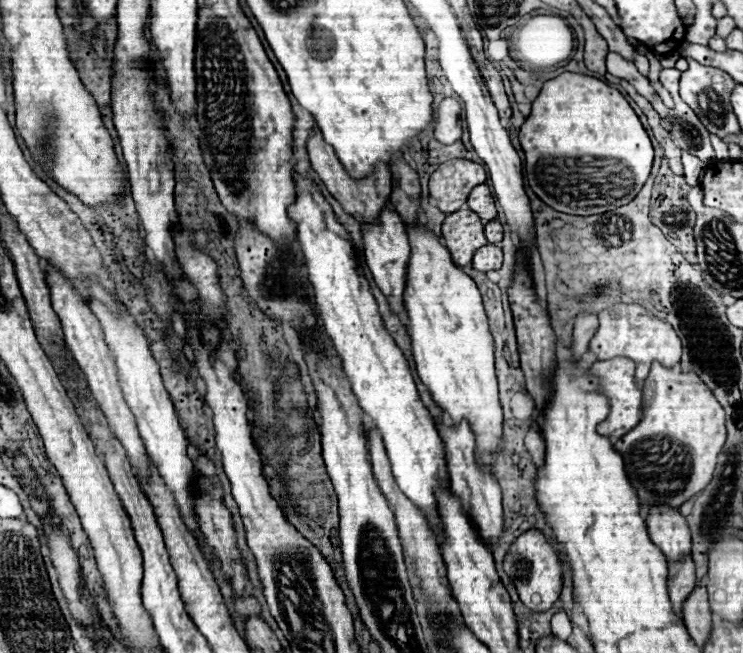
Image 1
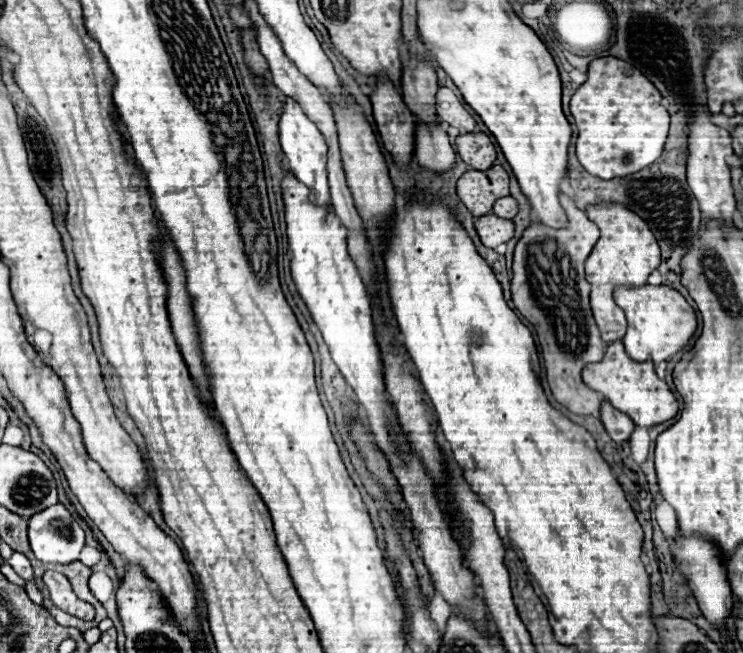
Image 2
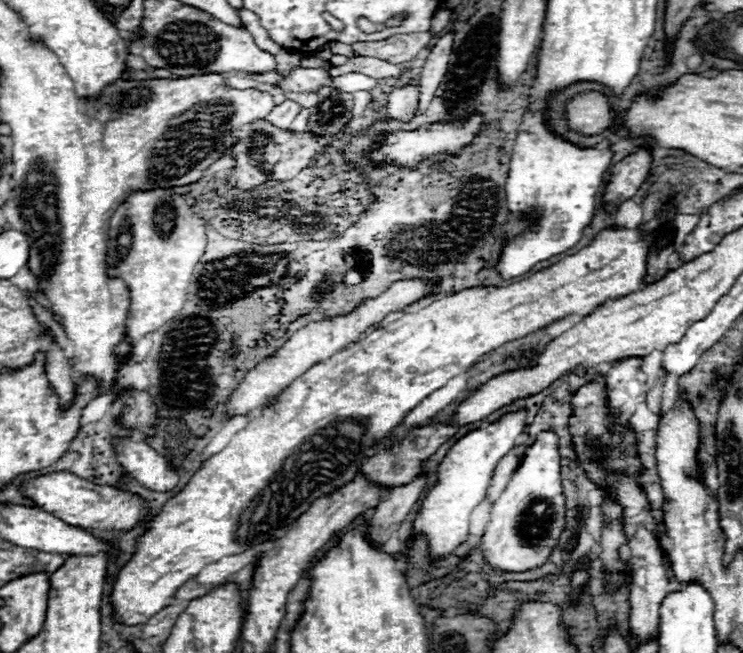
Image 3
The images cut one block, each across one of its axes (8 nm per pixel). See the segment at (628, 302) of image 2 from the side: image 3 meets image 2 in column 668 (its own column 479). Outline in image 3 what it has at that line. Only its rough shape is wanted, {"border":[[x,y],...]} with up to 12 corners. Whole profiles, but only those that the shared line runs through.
{"border":[[632,228],[308,368],[138,538],[142,624],[486,352],[644,288]]}

